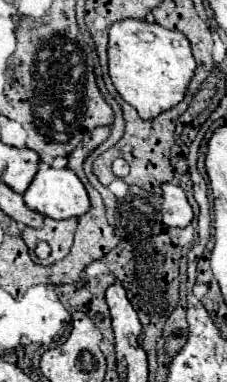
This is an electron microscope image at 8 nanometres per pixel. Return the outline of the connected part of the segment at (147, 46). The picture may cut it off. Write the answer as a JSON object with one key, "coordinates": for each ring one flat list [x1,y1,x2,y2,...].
{"coordinates":[[124,19,112,25,108,35,110,79,120,97,130,103,142,119,154,119,184,99,196,61,190,51,190,41,180,31,164,29,158,23]]}

